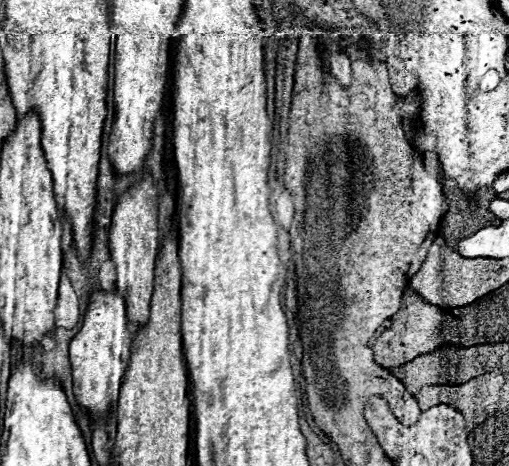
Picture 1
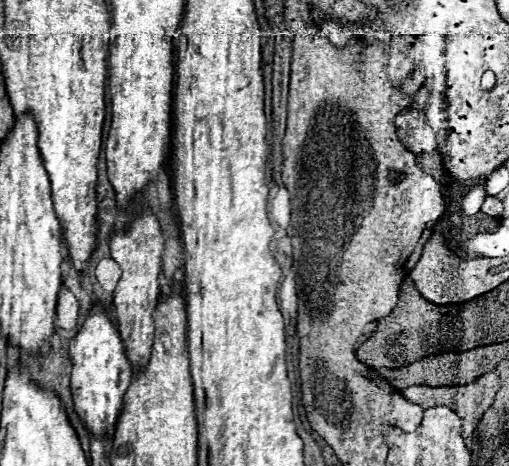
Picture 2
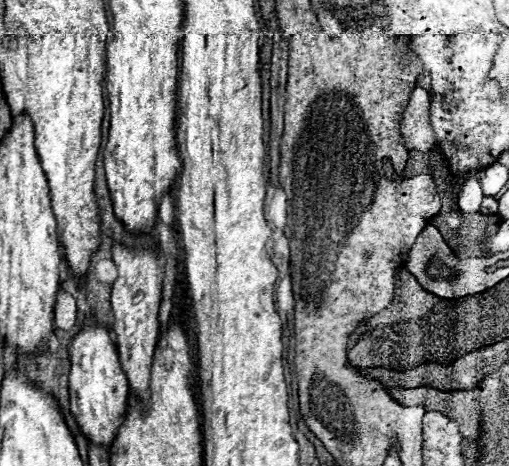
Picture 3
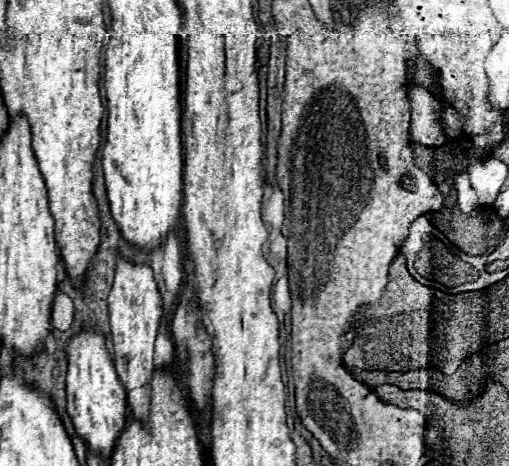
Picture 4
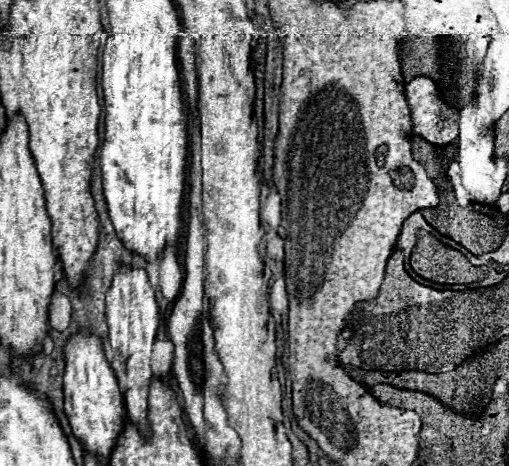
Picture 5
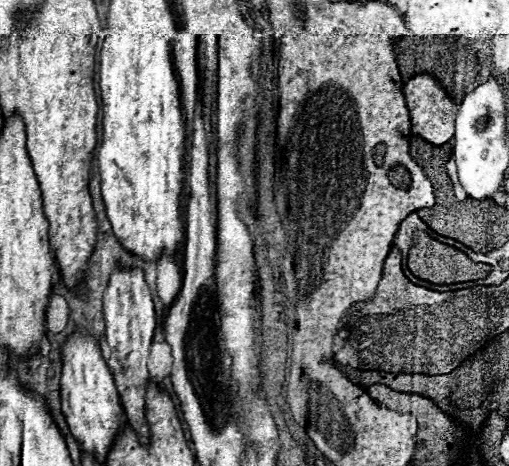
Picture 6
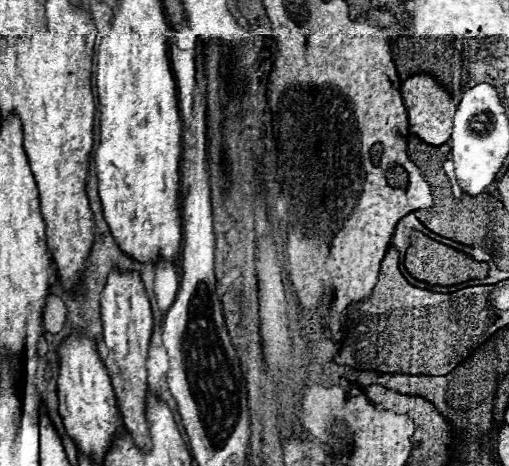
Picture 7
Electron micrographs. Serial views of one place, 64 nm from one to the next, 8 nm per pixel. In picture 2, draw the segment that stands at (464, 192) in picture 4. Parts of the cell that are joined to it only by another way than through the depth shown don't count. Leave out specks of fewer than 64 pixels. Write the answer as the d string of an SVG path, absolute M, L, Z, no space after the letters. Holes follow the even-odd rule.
M476 184L476 186L470 186L470 190L466 192L466 196L462 198L462 212L468 214L468 216L474 216L480 212L480 206L486 198L486 190L482 184Z

